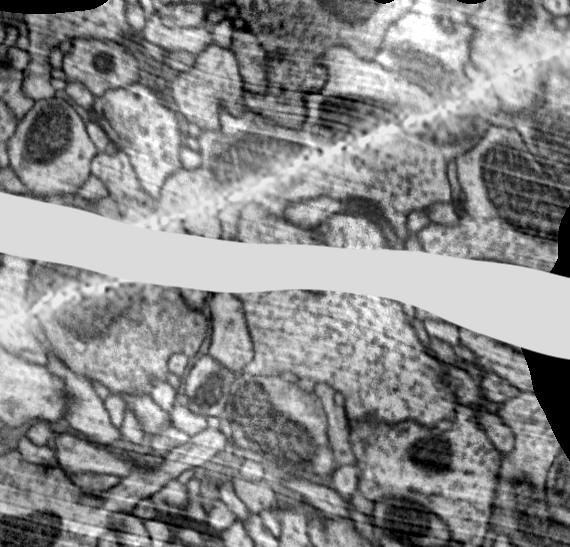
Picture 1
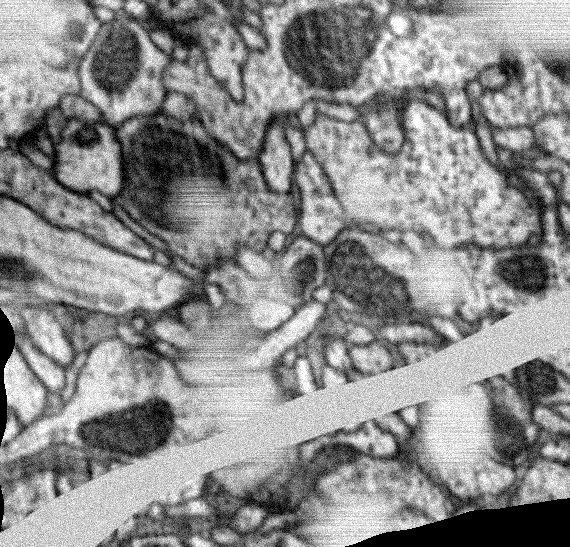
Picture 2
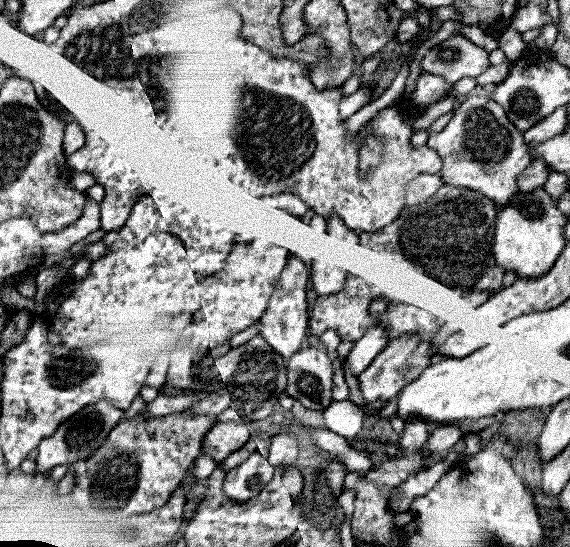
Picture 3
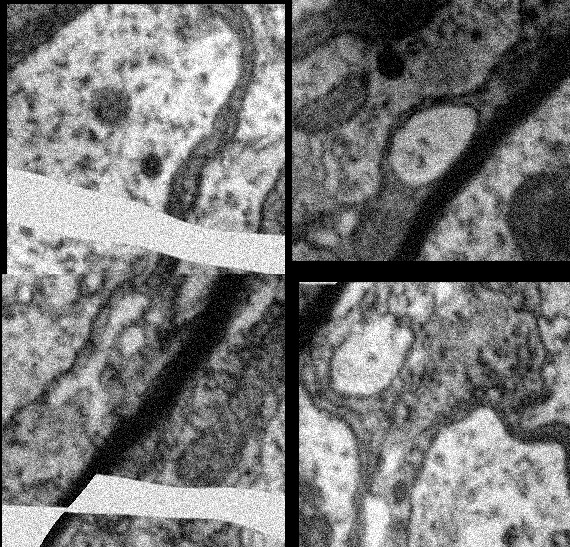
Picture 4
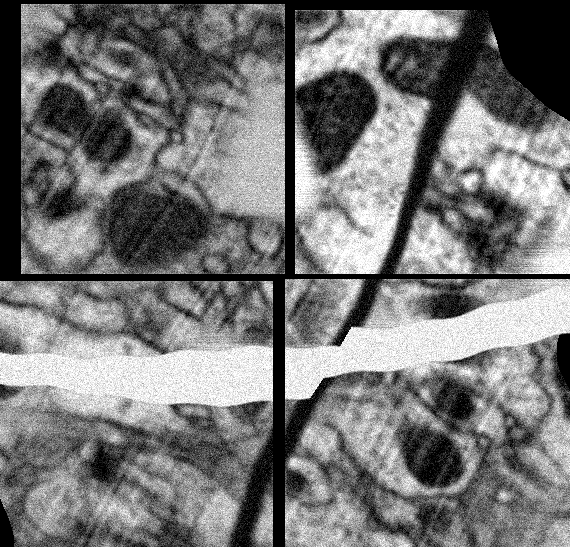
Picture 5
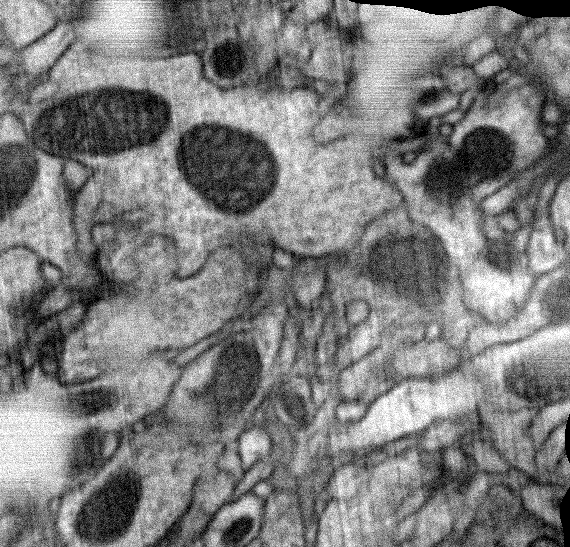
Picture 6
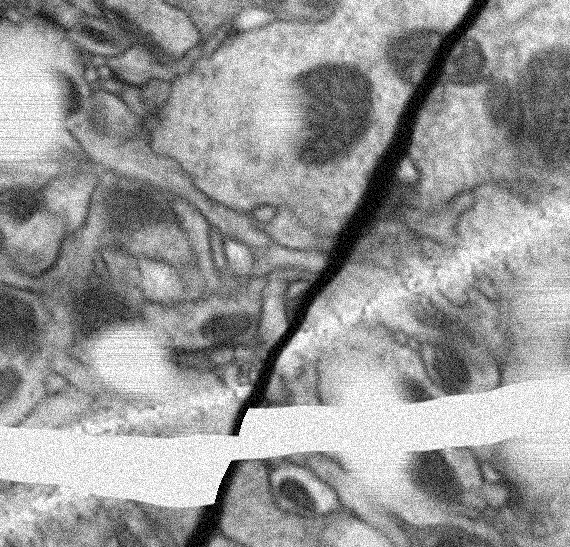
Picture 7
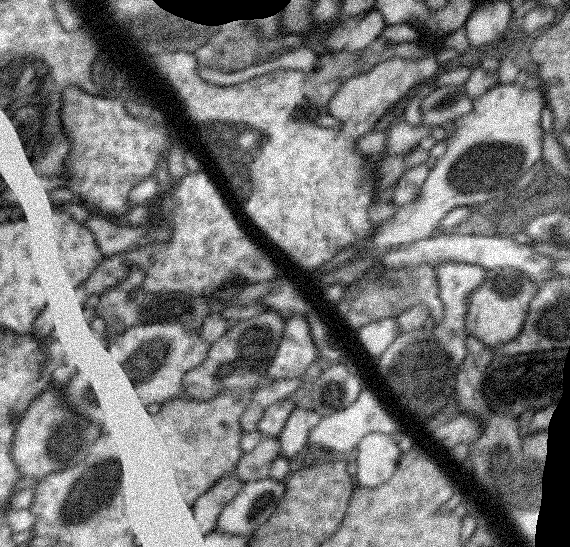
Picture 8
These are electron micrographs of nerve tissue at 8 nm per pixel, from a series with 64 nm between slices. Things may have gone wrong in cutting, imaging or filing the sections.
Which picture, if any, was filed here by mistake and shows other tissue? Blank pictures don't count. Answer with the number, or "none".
4

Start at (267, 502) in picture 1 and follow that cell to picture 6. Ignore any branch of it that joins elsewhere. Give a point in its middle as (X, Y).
(207, 496)

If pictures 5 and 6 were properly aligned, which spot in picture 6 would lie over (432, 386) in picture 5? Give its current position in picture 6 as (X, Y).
(99, 442)

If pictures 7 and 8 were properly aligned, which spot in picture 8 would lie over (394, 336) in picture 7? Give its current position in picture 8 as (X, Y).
(157, 406)

